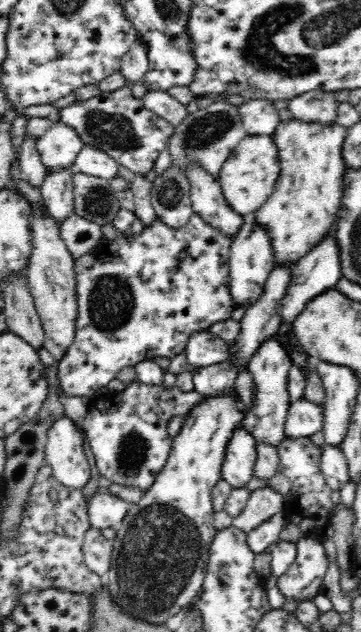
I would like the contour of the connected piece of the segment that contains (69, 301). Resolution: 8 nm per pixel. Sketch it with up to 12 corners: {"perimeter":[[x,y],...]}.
{"perimeter":[[32,211],[27,283],[54,357],[78,317],[75,257],[49,213]]}

